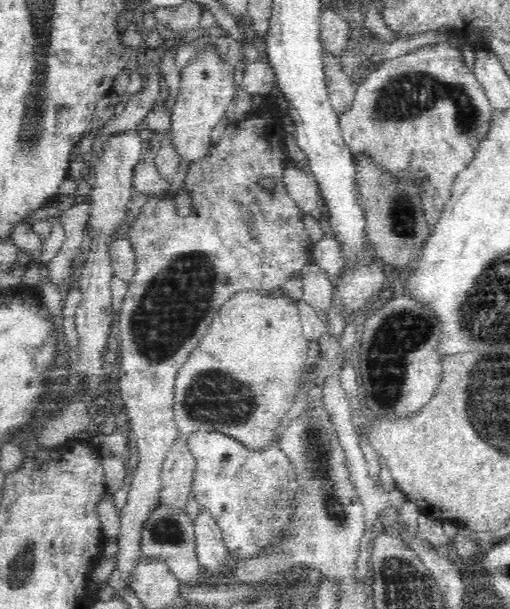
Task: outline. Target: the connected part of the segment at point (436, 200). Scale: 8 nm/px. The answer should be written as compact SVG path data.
M447 41L422 45L397 58L386 59L378 70L366 68L364 75L365 80L355 89L351 104L338 114L342 139L353 158L367 151L386 172L394 176L405 176L410 172L423 188L425 218L428 224L435 224L443 204L451 196L453 180L471 164L480 140L487 136L493 120L488 96L471 68L465 64L461 50Z

